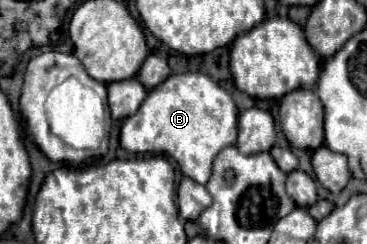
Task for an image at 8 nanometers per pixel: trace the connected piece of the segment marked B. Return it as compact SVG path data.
M183 72L183 74L171 74L165 82L161 82L157 88L153 88L141 108L125 118L121 126L121 146L127 152L151 152L151 154L163 154L173 158L177 164L181 164L181 172L189 178L193 178L199 184L207 184L213 170L215 156L227 148L233 146L237 138L237 106L227 90L223 90L211 76L205 72Z

